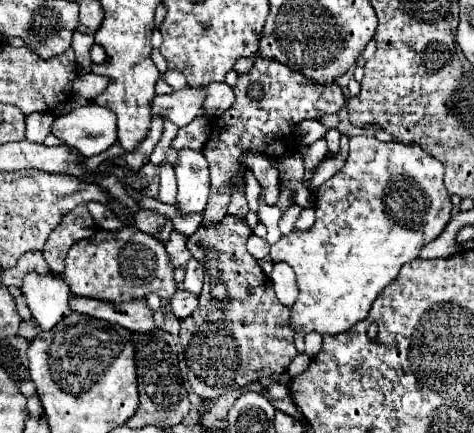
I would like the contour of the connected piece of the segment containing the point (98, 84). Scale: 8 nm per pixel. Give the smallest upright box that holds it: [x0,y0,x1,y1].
[72,74,108,100]

